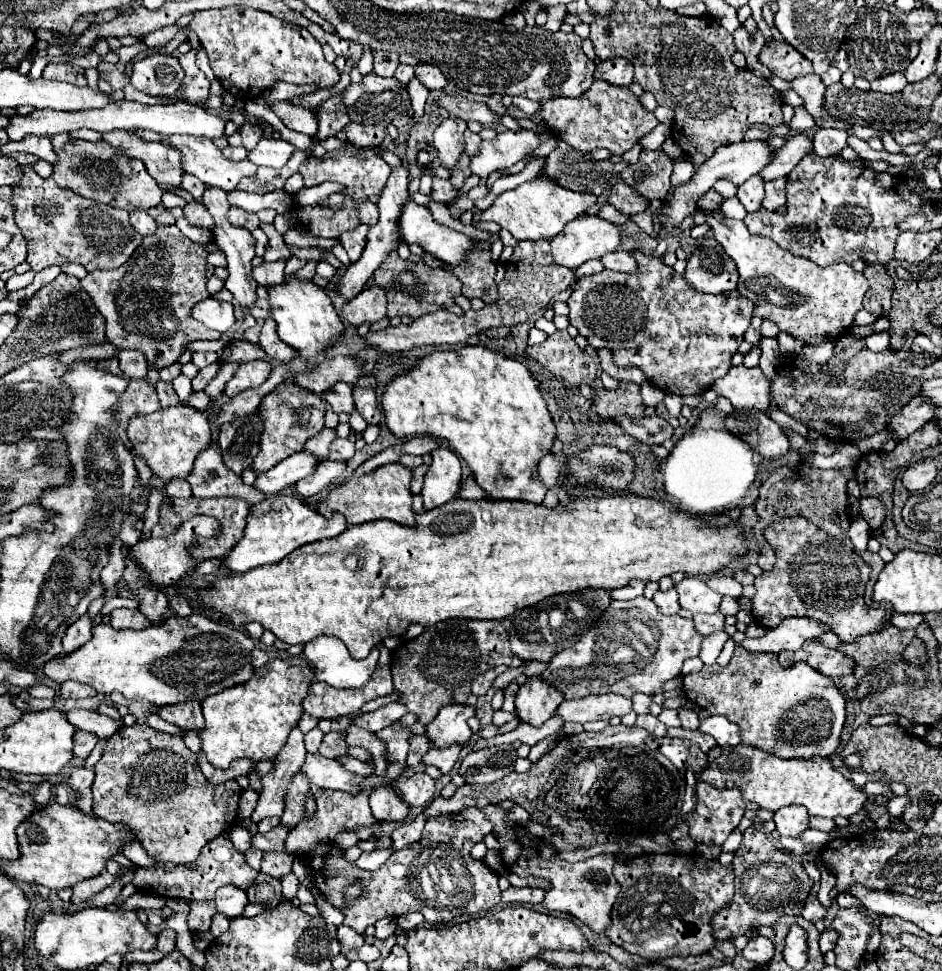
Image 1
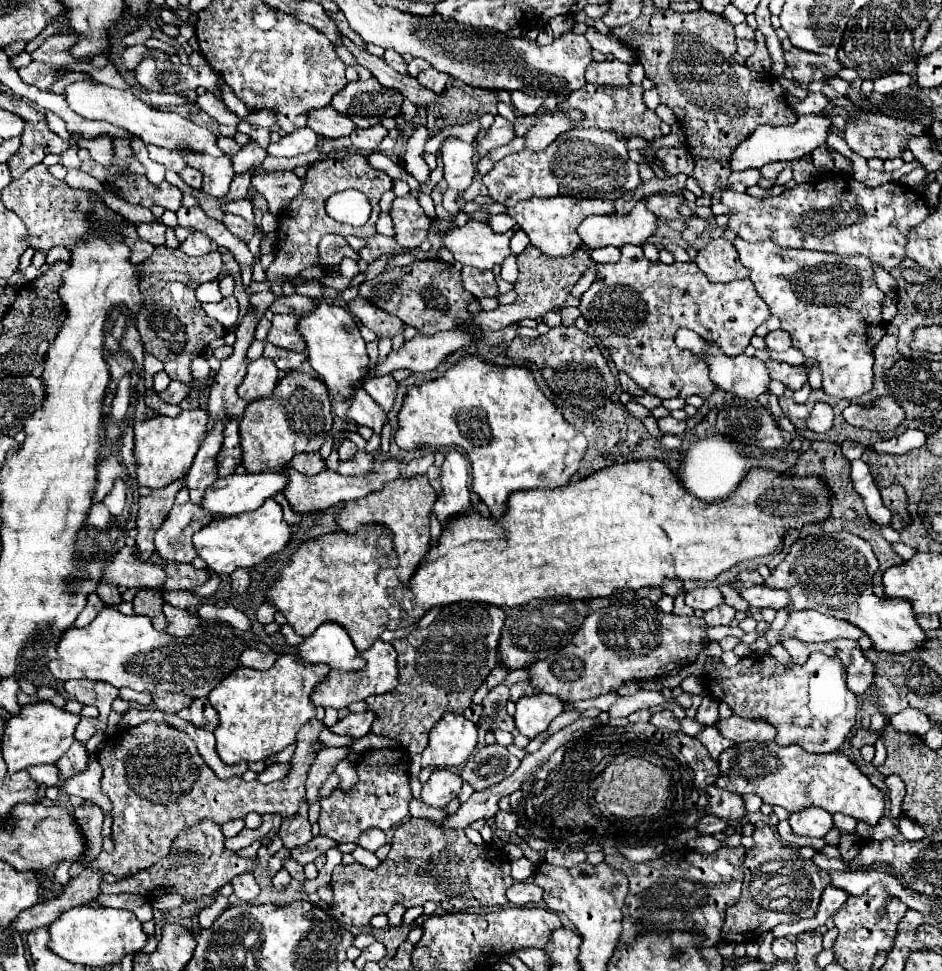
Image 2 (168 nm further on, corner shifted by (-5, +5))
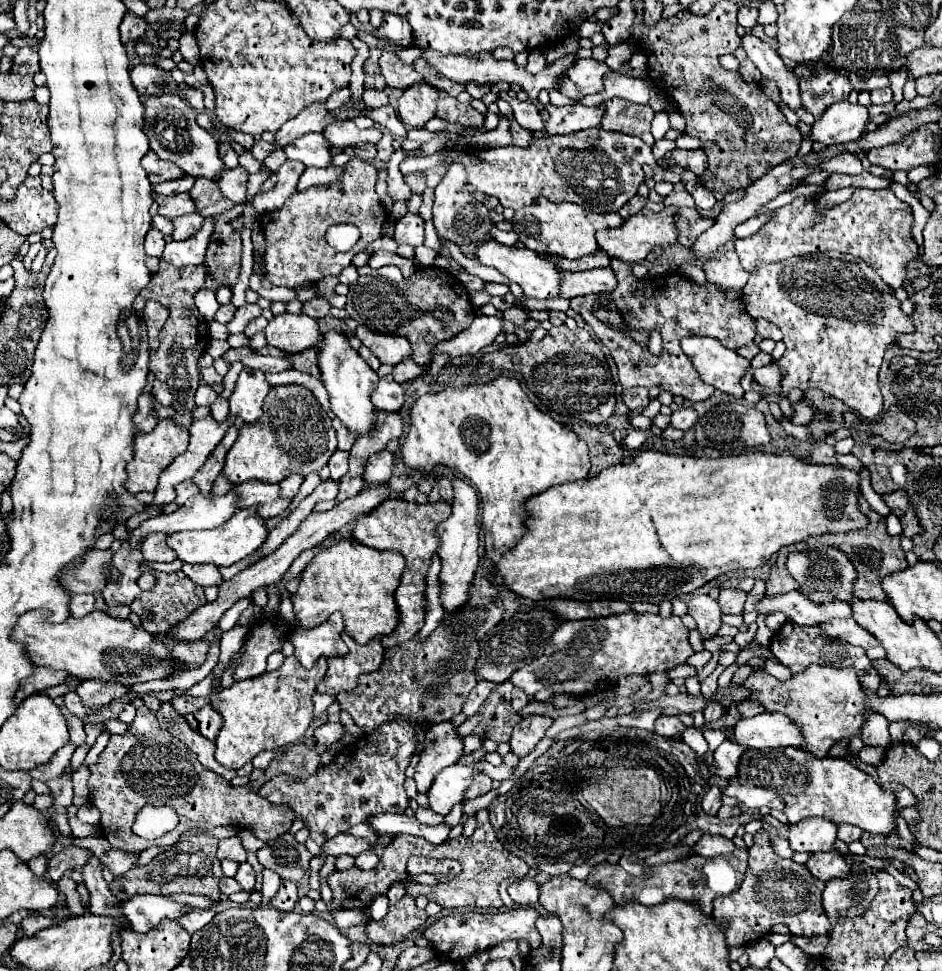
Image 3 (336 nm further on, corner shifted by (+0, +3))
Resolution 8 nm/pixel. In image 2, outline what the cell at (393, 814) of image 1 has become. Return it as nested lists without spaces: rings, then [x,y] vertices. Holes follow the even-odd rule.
[[[274,763],[274,765],[268,765],[268,769],[258,775],[258,781],[260,781],[260,783],[280,781],[280,779],[284,779],[284,777],[288,775],[290,769],[292,769],[290,763]]]

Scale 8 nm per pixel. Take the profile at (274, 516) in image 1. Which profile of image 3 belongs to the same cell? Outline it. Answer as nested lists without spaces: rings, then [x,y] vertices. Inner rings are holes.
[[[247,507],[247,509],[239,509],[221,527],[207,529],[207,531],[171,533],[167,537],[167,545],[177,553],[177,559],[181,559],[183,563],[213,563],[217,567],[223,567],[223,565],[229,567],[229,565],[241,561],[243,557],[247,557],[249,553],[257,551],[261,547],[261,543],[265,541],[265,537],[267,537],[265,519],[259,519],[255,507]]]

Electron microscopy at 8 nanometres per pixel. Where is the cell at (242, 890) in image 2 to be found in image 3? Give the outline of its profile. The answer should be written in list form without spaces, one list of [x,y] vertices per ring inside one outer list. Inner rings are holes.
[[[243,861],[241,865],[239,865],[239,871],[237,871],[237,875],[235,875],[235,879],[237,879],[237,883],[245,889],[245,891],[251,891],[253,887],[255,887],[255,877],[257,877],[257,873],[255,873],[255,869],[251,867],[251,863],[249,861]]]

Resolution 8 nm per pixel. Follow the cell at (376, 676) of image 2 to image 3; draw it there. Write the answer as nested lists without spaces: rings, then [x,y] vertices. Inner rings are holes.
[[[343,631],[343,641],[349,647],[347,655],[341,657],[331,657],[329,661],[329,669],[325,679],[319,683],[317,693],[329,693],[329,695],[337,695],[341,691],[351,691],[357,687],[357,679],[363,673],[371,673],[377,671],[377,667],[383,661],[383,645],[379,643],[379,639],[373,639],[365,645],[357,643],[355,639],[351,639],[347,635],[347,631]]]

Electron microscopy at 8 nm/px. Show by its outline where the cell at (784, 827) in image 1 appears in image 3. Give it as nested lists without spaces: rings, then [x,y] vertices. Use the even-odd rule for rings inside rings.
[[[803,819],[795,827],[789,827],[789,845],[793,851],[821,853],[833,851],[837,841],[837,827],[825,819]]]

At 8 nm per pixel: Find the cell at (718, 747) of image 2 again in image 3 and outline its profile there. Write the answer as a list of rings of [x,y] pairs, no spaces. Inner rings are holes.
[[[725,741],[721,743],[715,751],[713,751],[713,757],[715,757],[715,765],[717,765],[717,775],[723,777],[723,779],[733,779],[737,777],[737,765],[739,765],[739,759],[743,755],[743,745],[739,743],[733,743],[733,741]]]

